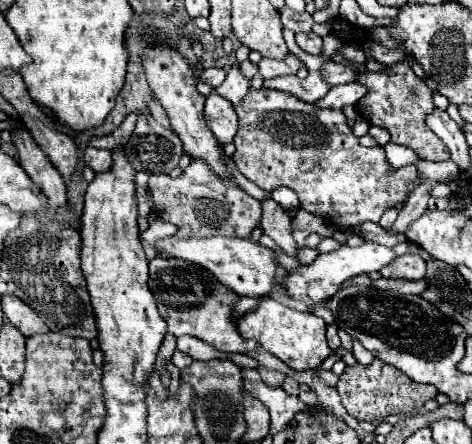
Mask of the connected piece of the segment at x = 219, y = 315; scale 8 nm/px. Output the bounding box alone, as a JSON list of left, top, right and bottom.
[148,256,258,352]

